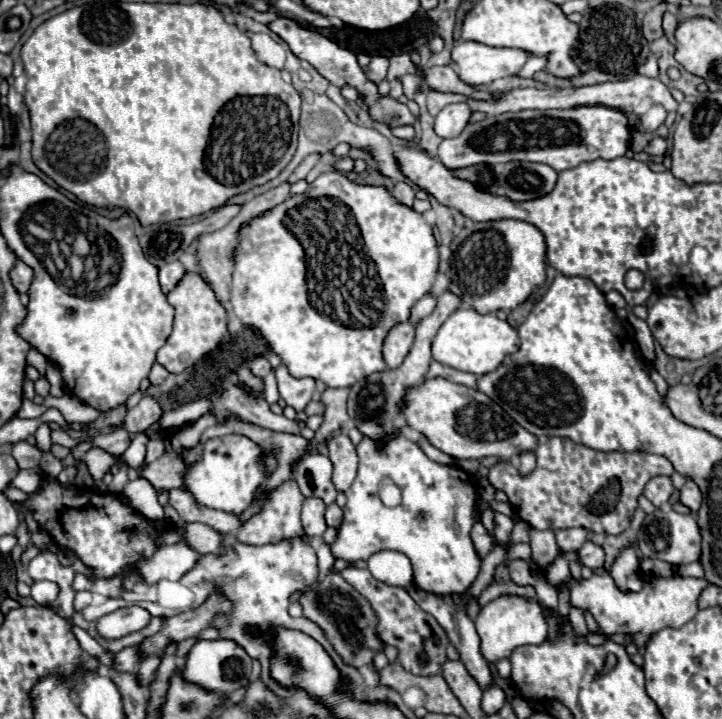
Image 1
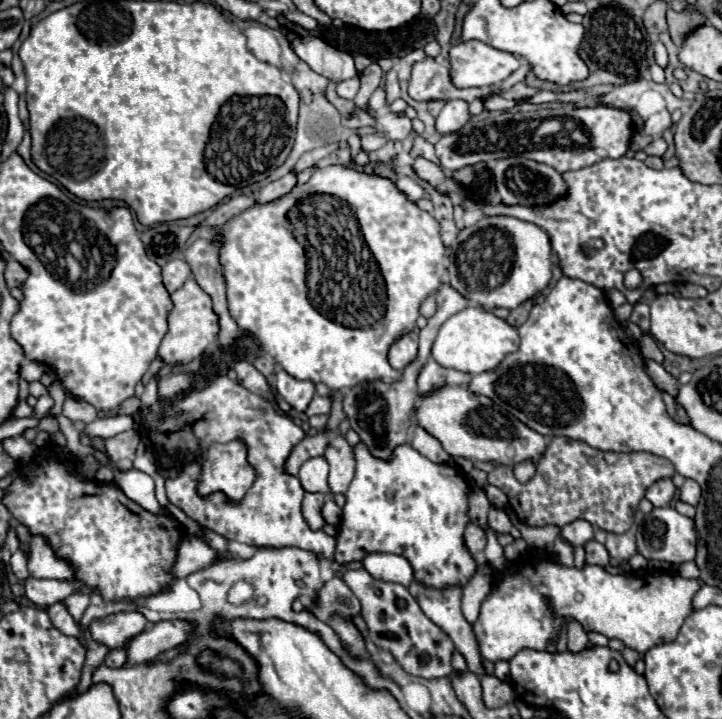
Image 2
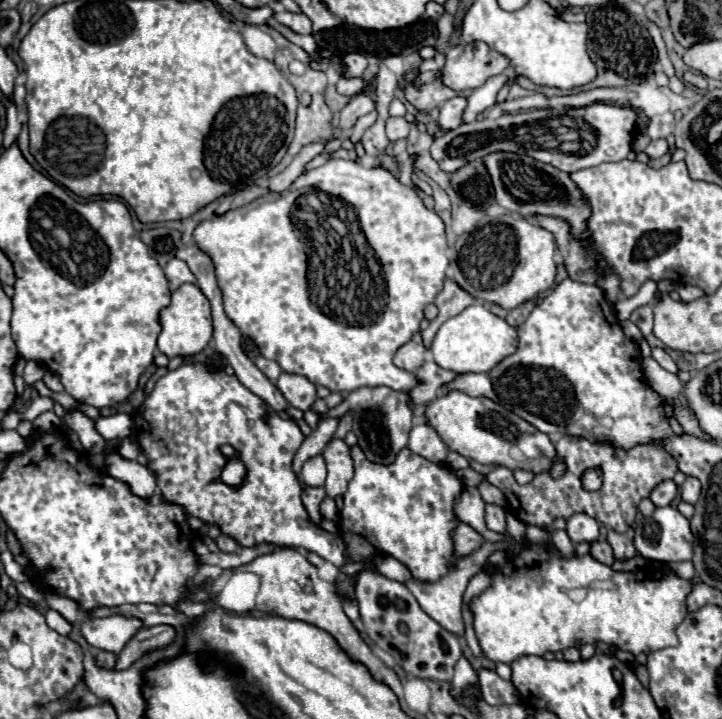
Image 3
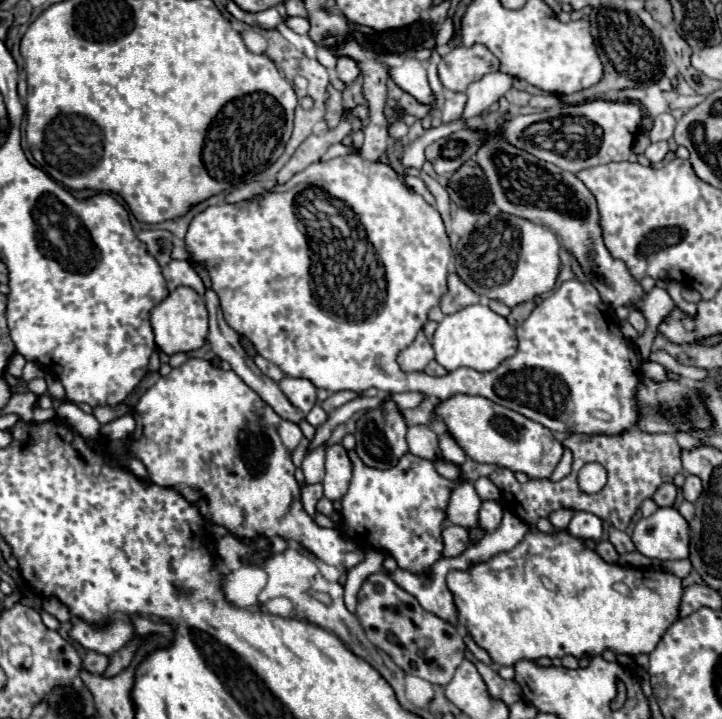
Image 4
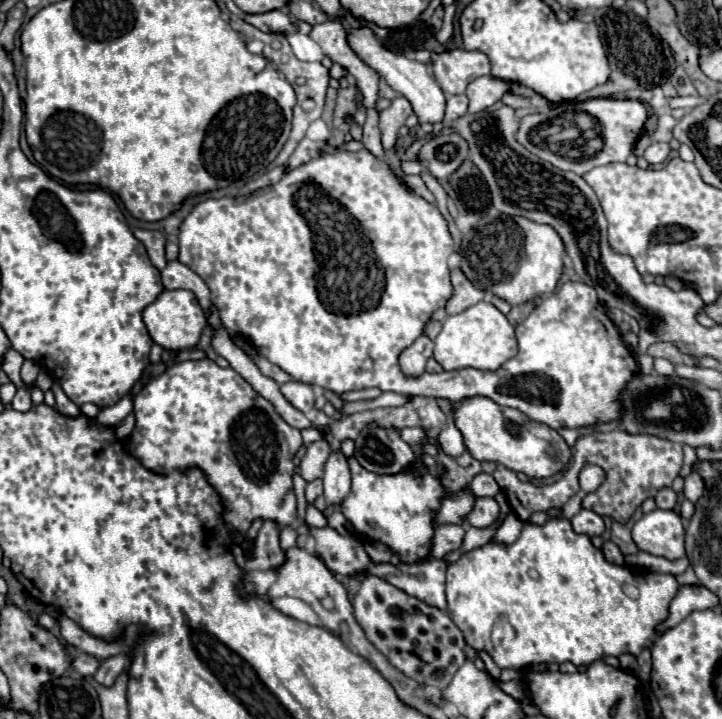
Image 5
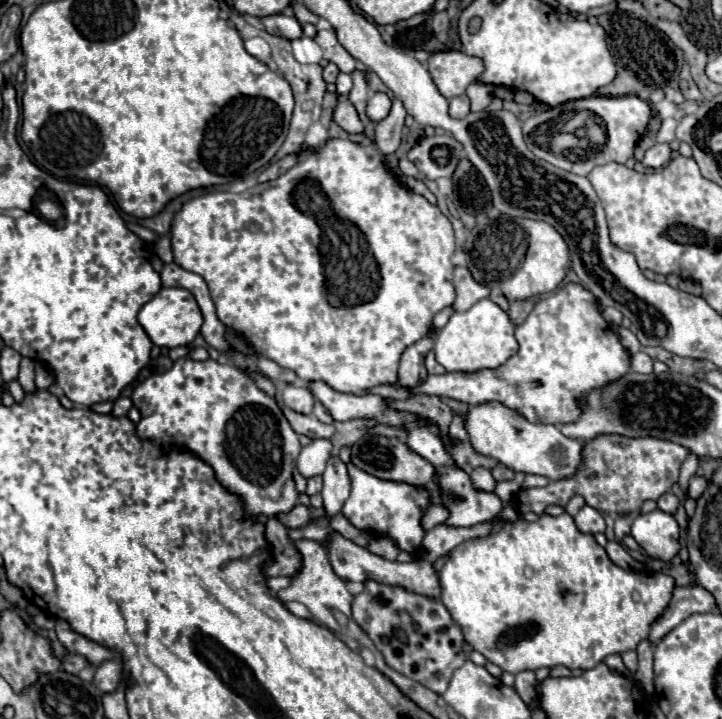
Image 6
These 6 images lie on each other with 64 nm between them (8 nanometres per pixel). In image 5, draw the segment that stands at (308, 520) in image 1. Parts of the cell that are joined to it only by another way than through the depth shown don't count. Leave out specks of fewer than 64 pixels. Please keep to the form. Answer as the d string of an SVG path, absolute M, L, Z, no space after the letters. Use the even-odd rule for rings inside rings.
M316 478L316 480L308 482L308 486L306 486L306 500L312 504L320 494L322 494L322 480Z

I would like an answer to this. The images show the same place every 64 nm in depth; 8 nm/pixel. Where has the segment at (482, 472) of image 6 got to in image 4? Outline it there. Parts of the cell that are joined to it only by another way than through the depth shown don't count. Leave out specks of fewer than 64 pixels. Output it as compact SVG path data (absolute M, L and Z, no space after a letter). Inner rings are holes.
M478 478L474 482L474 488L476 488L476 494L482 498L482 500L500 500L500 490L496 488L496 484L490 480L490 478Z

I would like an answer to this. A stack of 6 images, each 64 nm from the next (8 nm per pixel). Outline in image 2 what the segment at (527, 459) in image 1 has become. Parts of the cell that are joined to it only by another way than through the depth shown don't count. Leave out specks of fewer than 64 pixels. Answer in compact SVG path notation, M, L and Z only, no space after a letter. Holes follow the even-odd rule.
M524 462L524 464L518 464L518 466L514 466L514 476L516 476L516 480L518 482L528 482L532 476L534 476L534 472L536 472L536 466L532 464L532 462Z

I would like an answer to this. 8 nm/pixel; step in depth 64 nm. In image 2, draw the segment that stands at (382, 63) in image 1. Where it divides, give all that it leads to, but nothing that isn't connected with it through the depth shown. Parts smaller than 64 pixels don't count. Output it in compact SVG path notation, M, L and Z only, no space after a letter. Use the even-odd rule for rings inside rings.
M370 64L362 74L360 74L360 90L358 90L358 94L356 94L356 98L354 98L354 106L358 108L358 110L368 110L368 100L370 100L370 96L372 96L372 92L378 88L378 84L380 84L380 80L382 80L382 70L380 70L380 66L378 64Z

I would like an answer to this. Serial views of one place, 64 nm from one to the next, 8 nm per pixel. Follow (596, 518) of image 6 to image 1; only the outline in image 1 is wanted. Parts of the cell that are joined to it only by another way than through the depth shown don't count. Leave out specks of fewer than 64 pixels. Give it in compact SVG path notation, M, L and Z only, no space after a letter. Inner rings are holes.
M564 528L556 530L556 542L562 552L572 552L578 550L586 540L588 540L588 530L586 528Z

